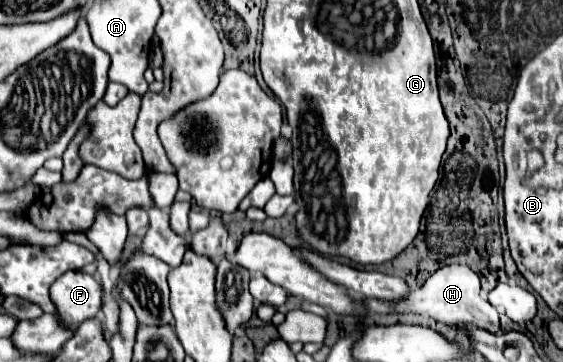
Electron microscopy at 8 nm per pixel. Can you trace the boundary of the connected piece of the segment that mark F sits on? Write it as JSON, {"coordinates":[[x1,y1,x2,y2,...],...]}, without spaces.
{"coordinates":[[82,271,64,273,50,287,50,297,58,307,60,319,68,327,78,327,84,319,96,317,102,305,102,285]]}

